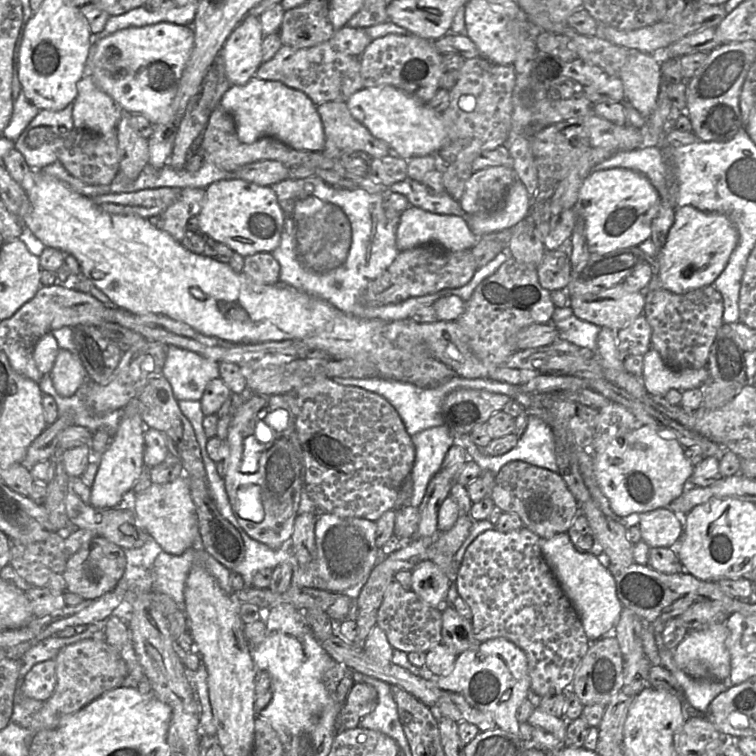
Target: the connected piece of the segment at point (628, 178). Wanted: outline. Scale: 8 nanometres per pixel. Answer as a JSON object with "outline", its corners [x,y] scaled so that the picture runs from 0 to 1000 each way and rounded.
{"outline":[[[807,222],[782,228],[771,239],[758,276],[774,294],[774,310],[780,335],[800,336],[821,328],[845,324],[861,313],[862,292],[873,271],[873,259],[858,237],[829,222]]]}

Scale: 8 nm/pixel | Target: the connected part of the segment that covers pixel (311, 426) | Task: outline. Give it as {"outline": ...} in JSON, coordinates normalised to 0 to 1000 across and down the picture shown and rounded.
{"outline":[[[437,500],[418,501],[392,515],[377,520],[380,532],[389,549],[389,573],[384,579],[396,595],[402,612],[402,640],[410,660],[425,675],[423,679],[438,679],[448,684],[481,685],[491,689],[500,688],[504,681],[519,673],[526,672],[526,652],[538,636],[548,616],[550,598],[544,577],[540,574],[534,560],[522,540],[504,522],[485,517],[471,511],[455,511],[443,507]]]}

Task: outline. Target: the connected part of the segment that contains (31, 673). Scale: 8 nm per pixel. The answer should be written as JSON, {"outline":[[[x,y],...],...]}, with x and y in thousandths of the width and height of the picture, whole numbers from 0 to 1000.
{"outline":[[[63,872],[48,877],[32,894],[29,917],[38,923],[60,927],[71,914],[74,905],[74,877]]]}

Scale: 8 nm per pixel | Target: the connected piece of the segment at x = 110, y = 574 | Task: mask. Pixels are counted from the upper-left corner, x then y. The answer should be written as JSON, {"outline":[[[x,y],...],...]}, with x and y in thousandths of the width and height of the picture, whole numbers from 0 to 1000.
{"outline":[[[123,709],[99,733],[89,738],[85,766],[87,783],[102,786],[111,794],[135,788],[147,782],[164,761],[168,747],[165,728],[134,709]]]}

